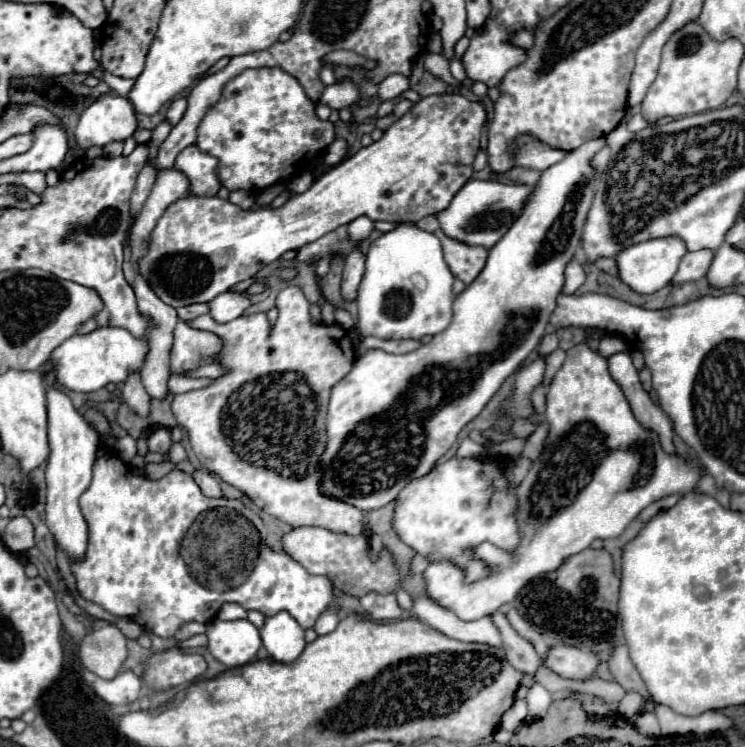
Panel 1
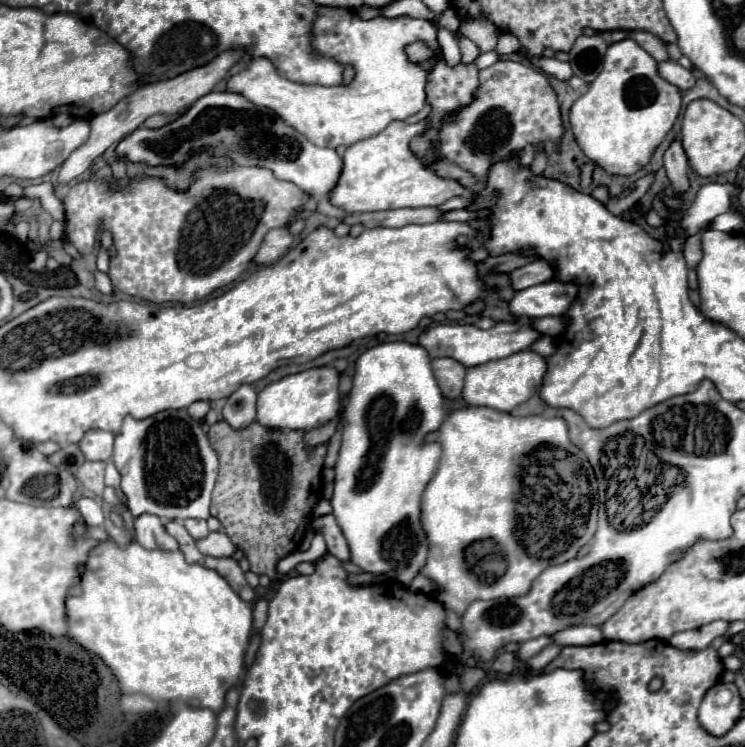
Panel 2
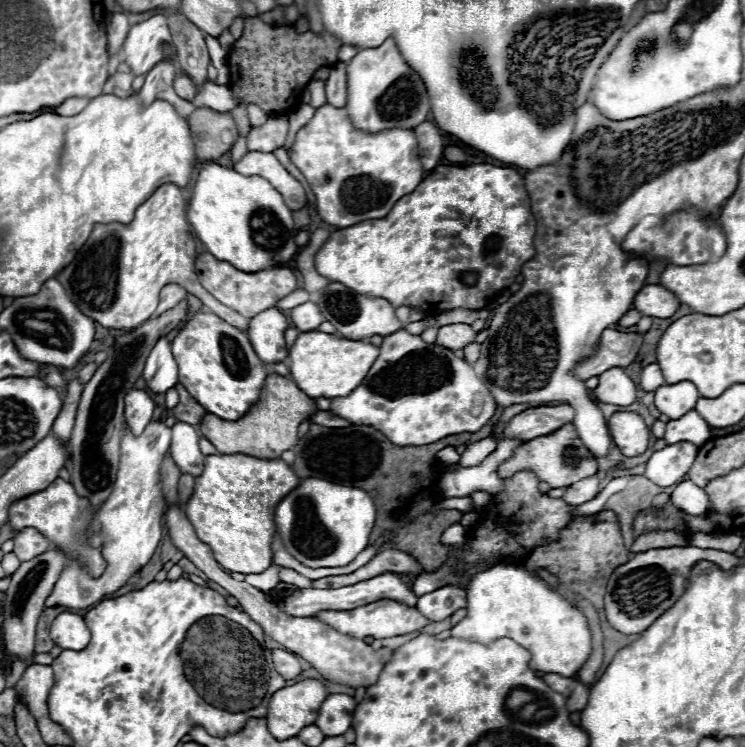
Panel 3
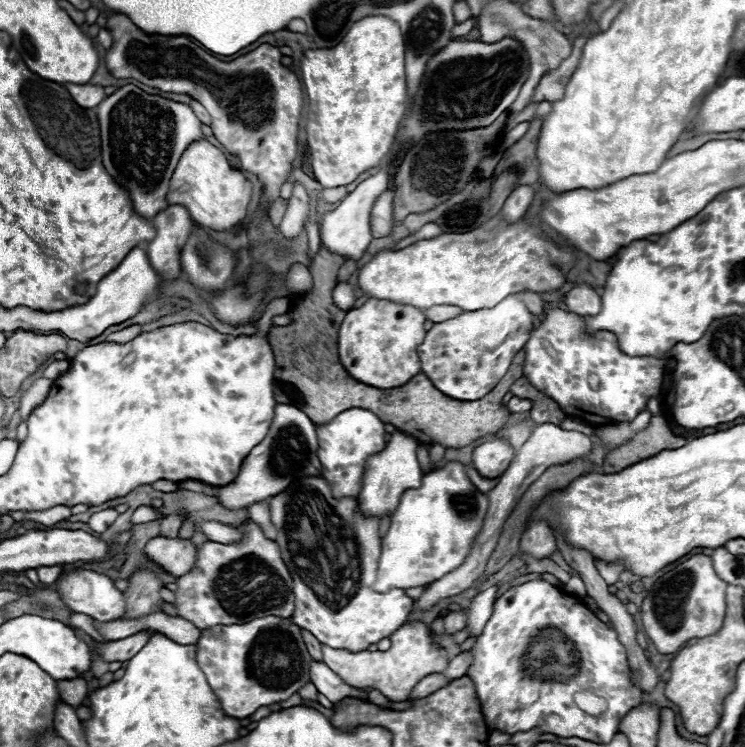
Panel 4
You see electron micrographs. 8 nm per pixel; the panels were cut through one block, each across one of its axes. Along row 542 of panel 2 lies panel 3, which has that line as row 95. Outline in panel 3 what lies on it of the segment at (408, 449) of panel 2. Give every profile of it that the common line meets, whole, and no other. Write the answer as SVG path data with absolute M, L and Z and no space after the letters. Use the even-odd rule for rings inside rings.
M394 38L378 48L360 50L348 64L348 102L346 110L352 124L364 132L380 132L386 128L416 128L428 120L430 102L422 78L406 64Z

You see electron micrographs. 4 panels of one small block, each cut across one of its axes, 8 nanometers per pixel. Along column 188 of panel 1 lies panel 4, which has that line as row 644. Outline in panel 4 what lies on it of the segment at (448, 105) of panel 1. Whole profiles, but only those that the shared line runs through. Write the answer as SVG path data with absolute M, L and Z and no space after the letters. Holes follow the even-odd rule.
M264 616L246 624L218 624L200 632L198 664L216 692L224 712L232 718L246 718L260 706L290 698L310 680L310 654L300 628L290 618Z

